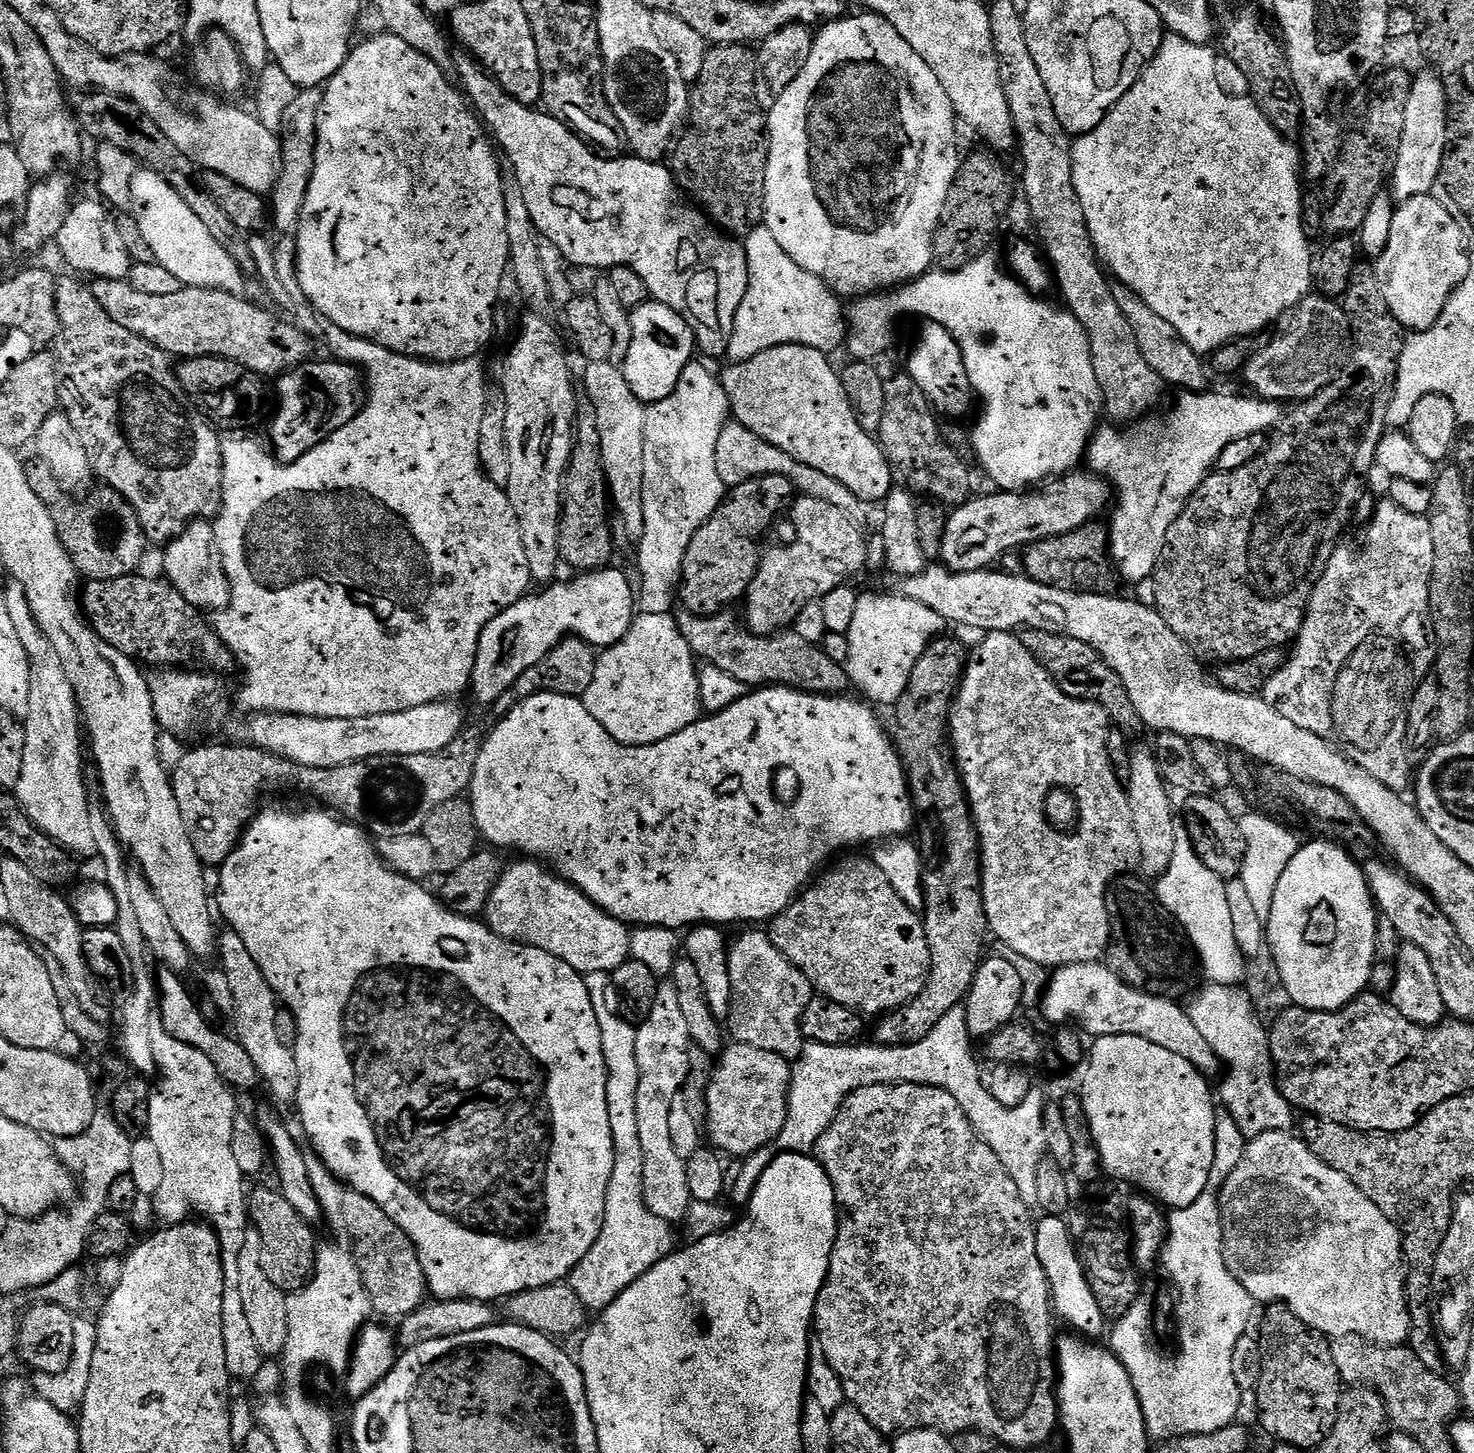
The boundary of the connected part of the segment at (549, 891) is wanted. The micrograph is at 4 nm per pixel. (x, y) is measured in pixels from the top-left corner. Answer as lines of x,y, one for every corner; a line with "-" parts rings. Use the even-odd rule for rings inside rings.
532,858
521,859
521,864
509,863
500,875
498,886
488,899
486,923
494,934
503,940
512,940
516,944
528,944
531,948
546,950
554,958
574,966
581,974
594,971
612,973
633,955
632,936
629,925
614,918
606,910
595,904
580,888
575,888
569,880
563,880
551,868

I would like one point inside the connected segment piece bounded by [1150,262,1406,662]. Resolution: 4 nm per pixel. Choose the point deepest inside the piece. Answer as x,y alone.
1236,571

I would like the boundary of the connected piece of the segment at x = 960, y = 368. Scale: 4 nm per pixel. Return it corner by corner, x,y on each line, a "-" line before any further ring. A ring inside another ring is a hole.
924,322
919,326
920,333
916,336
916,345
913,346
906,365
908,376
914,378
918,390
922,390
937,413
945,412
948,416
966,415
972,408
972,400
974,404
974,393
958,342
940,324

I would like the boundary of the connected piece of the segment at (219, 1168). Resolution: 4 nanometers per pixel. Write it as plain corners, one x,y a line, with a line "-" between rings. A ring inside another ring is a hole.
159,1022
150,1026
150,1037
153,1043
154,1061
157,1062
158,1079
155,1081
148,1107
147,1139
158,1146
158,1154
162,1154
162,1186
158,1186
154,1197
154,1216
160,1222
184,1222
189,1219
188,1211
193,1208
197,1217
203,1218
216,1229
216,1237
220,1240
220,1257
224,1259
224,1297
222,1298
222,1338
226,1338
226,1370
233,1381
252,1380
260,1372
256,1380
256,1388
260,1394
276,1394
282,1388
282,1368
279,1363
268,1362
258,1350
254,1342
254,1333
246,1319
246,1309
242,1306
242,1294
238,1291
238,1254
242,1254
242,1246
246,1242
246,1234
250,1227
248,1218
248,1197
246,1195
246,1178
242,1170
238,1170
238,1161
234,1159
234,1150
230,1150
230,1138
234,1138
234,1118
238,1111
237,1093
229,1088
228,1083
214,1070
214,1062
202,1054
202,1050
194,1050
194,1046
186,1046
186,1042
178,1042
164,1032

